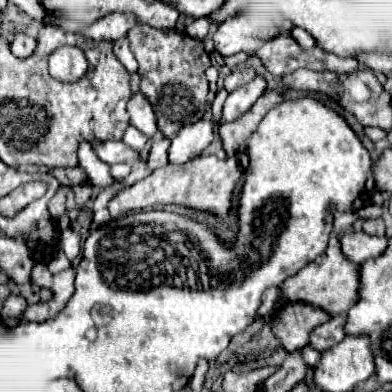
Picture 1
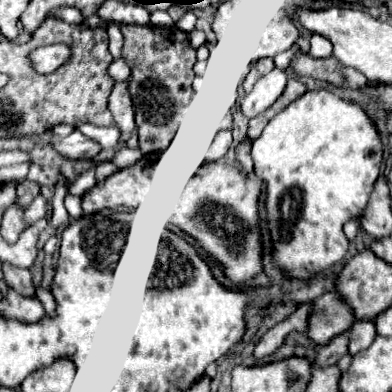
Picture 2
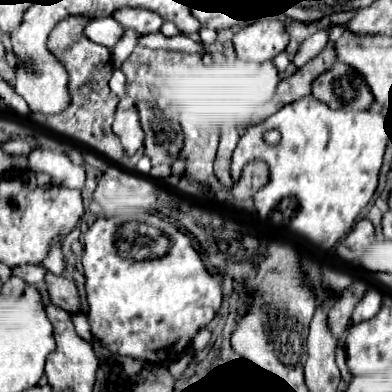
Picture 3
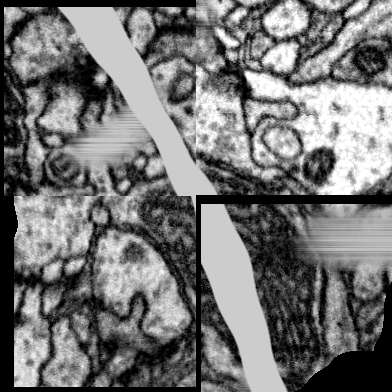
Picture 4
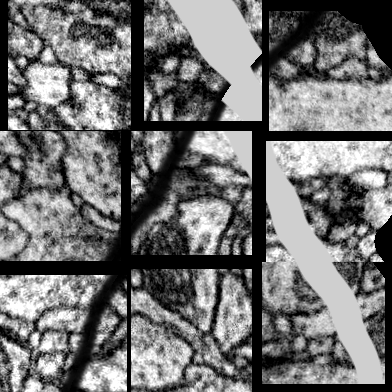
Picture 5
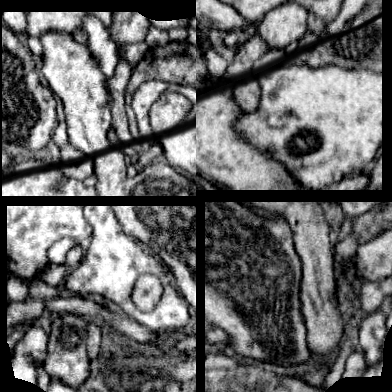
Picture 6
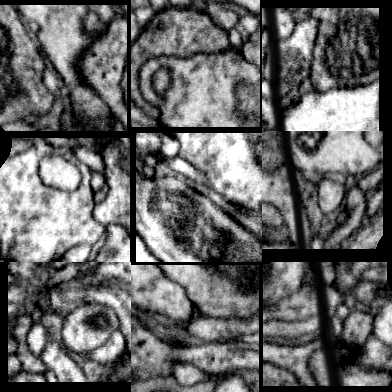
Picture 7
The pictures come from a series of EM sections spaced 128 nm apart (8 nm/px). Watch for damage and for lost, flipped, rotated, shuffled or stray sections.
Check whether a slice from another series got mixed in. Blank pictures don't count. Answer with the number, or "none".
5

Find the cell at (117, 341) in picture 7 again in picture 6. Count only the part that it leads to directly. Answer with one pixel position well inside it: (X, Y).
(94, 333)

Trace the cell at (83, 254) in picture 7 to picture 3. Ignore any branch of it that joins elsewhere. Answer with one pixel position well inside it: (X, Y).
(33, 274)

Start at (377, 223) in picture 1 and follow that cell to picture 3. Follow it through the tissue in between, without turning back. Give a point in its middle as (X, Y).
(356, 247)

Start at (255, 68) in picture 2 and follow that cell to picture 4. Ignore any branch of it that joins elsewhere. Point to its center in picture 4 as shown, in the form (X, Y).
(261, 42)

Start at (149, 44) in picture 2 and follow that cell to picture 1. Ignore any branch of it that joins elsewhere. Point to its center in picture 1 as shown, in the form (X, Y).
(172, 65)

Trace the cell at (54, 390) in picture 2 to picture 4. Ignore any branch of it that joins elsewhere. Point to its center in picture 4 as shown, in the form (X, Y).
(69, 371)

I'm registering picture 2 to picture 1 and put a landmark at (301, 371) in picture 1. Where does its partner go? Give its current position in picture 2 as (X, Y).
(314, 377)

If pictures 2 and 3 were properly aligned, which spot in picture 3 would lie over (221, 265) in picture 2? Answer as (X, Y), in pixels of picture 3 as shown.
(222, 234)

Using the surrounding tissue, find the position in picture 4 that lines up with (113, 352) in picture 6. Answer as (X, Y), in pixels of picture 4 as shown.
(109, 352)

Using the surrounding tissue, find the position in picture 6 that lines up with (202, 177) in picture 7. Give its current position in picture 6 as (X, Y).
(186, 174)

